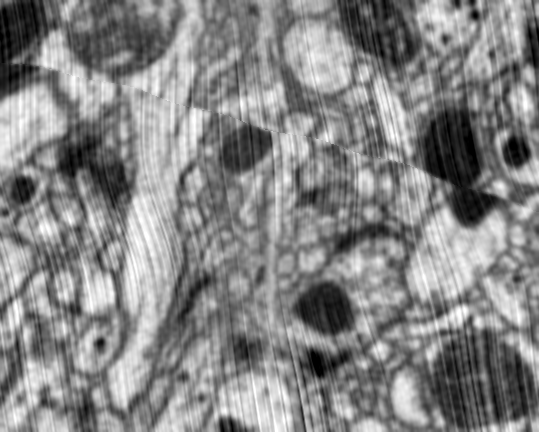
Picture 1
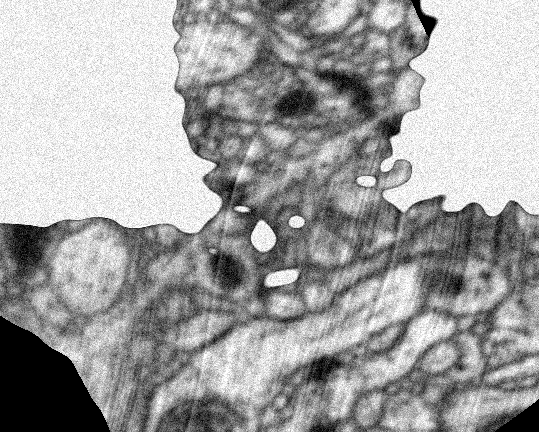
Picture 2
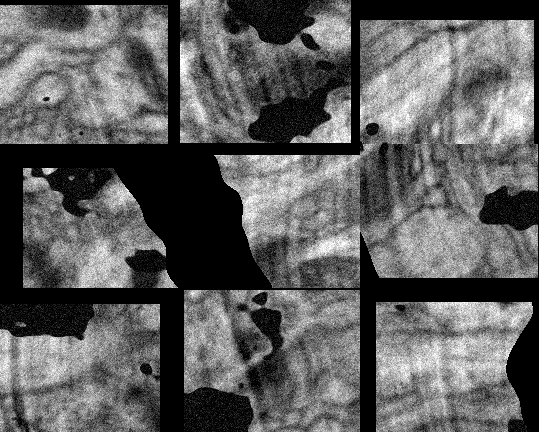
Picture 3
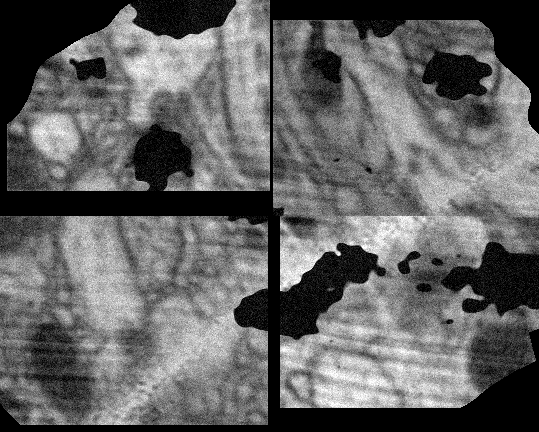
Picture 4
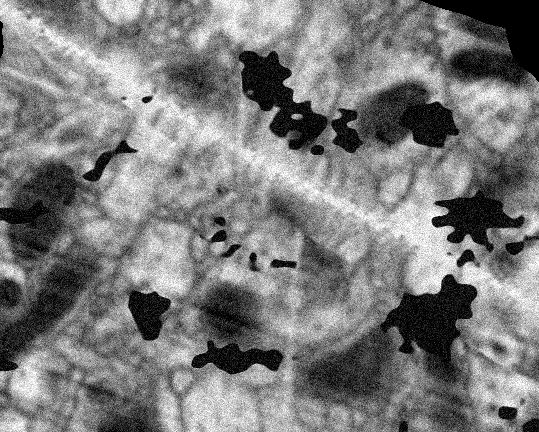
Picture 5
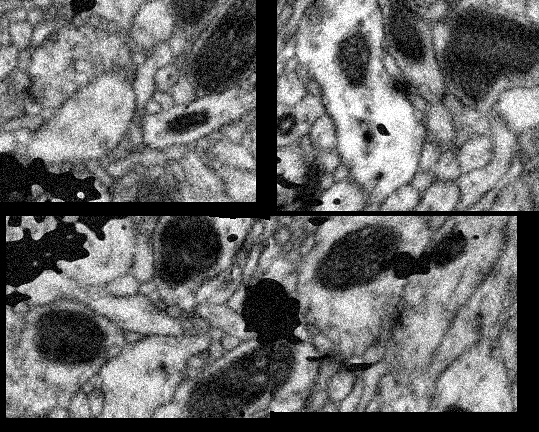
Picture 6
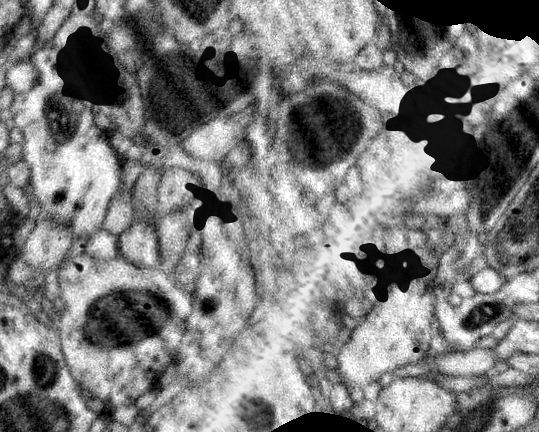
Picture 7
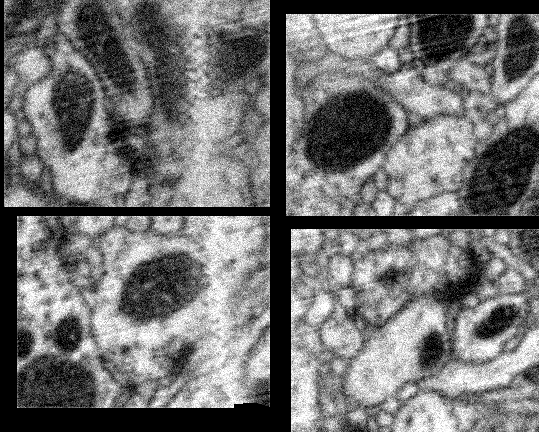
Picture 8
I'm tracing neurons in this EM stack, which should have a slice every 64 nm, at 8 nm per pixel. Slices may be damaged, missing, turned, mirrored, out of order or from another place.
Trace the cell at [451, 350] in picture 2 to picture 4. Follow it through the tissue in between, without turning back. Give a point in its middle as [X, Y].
[382, 44]

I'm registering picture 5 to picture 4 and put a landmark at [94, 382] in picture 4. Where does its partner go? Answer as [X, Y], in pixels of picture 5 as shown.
[58, 242]

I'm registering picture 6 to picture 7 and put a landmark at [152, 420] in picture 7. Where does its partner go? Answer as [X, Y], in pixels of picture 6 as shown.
[378, 380]

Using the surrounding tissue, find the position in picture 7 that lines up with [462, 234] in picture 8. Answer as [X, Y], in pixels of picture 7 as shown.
[444, 230]

